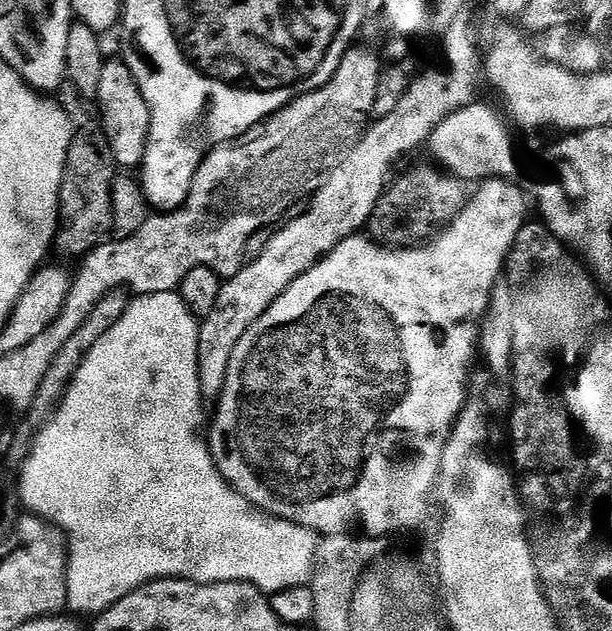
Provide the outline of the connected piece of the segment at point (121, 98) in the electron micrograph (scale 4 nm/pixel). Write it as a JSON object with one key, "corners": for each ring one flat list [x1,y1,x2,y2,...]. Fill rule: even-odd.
{"corners":[[124,60,106,61,103,76,99,76,95,105,101,109,99,121,111,144,114,163,118,167,140,167,141,163,145,161,145,149,149,143,149,105,131,68]]}

